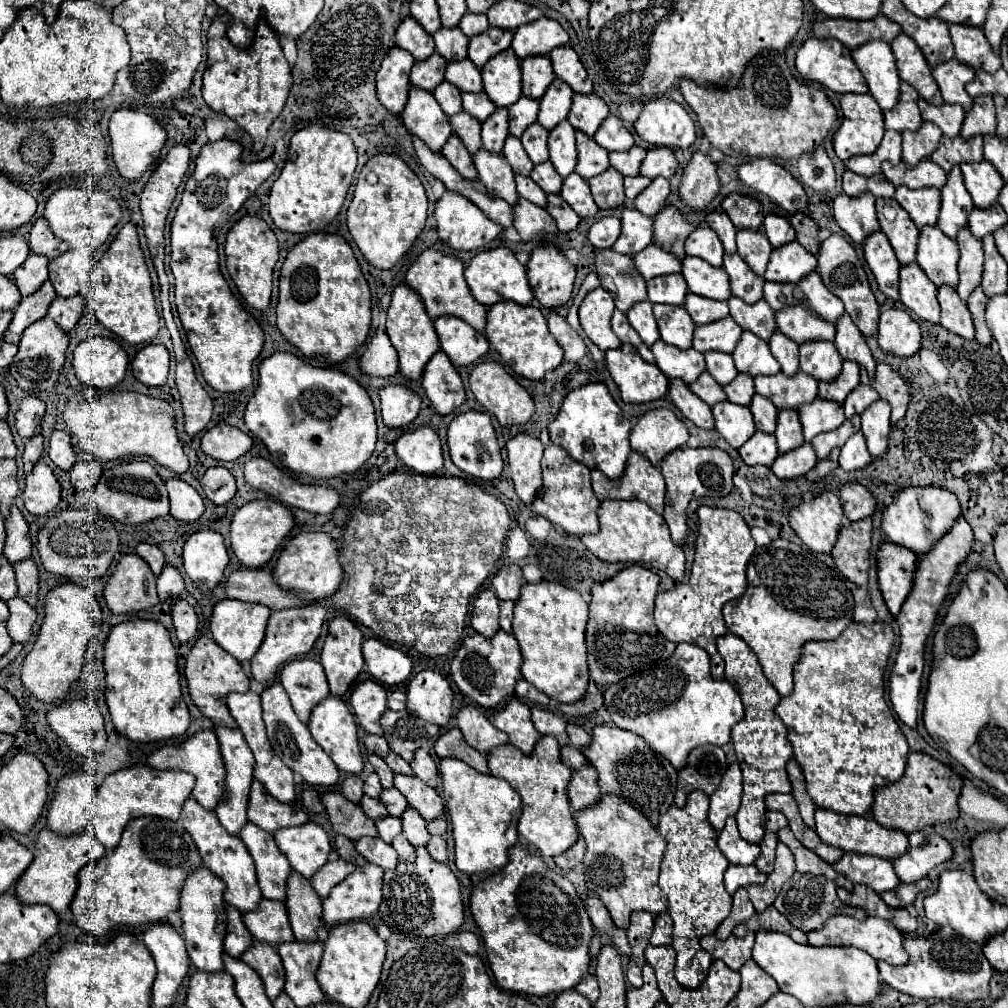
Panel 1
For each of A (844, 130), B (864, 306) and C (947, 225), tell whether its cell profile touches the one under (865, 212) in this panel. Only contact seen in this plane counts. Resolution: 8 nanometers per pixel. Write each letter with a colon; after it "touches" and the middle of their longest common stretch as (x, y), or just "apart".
A: apart
B: touches (848, 238)
C: apart

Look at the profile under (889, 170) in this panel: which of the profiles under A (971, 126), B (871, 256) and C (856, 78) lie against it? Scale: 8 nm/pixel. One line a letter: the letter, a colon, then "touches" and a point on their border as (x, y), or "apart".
A: apart
B: apart
C: apart

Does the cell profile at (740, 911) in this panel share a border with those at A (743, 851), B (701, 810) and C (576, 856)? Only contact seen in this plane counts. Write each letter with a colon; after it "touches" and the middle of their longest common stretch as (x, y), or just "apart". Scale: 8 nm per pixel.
A: apart
B: touches (726, 916)
C: apart

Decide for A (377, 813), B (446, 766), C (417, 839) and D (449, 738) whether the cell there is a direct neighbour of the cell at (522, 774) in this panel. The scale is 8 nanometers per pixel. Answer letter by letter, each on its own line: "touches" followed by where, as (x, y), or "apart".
A: apart
B: touches (517, 794)
C: apart
D: touches (487, 764)

